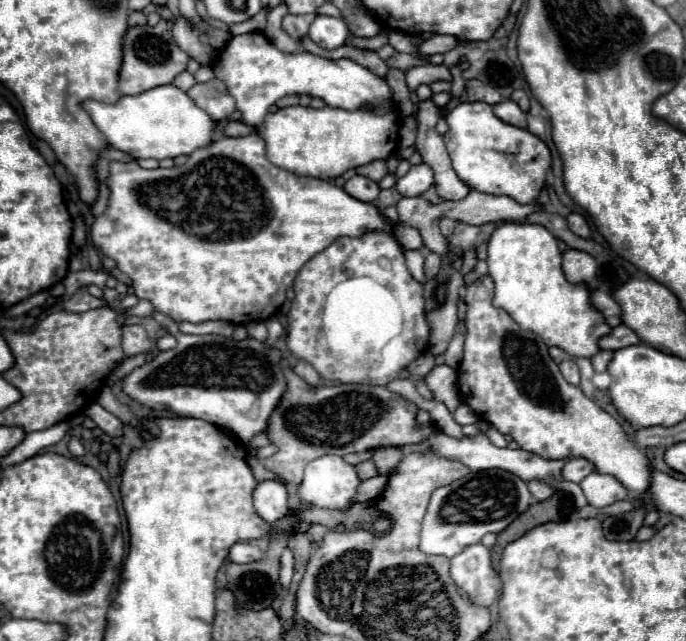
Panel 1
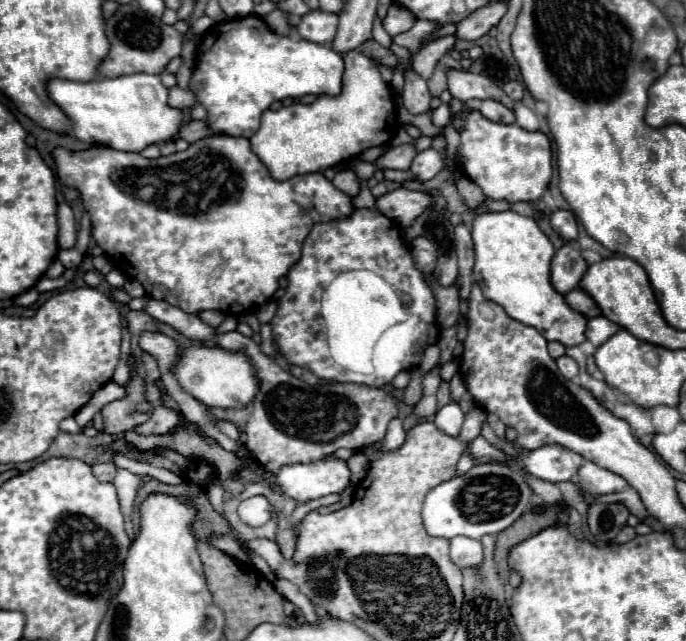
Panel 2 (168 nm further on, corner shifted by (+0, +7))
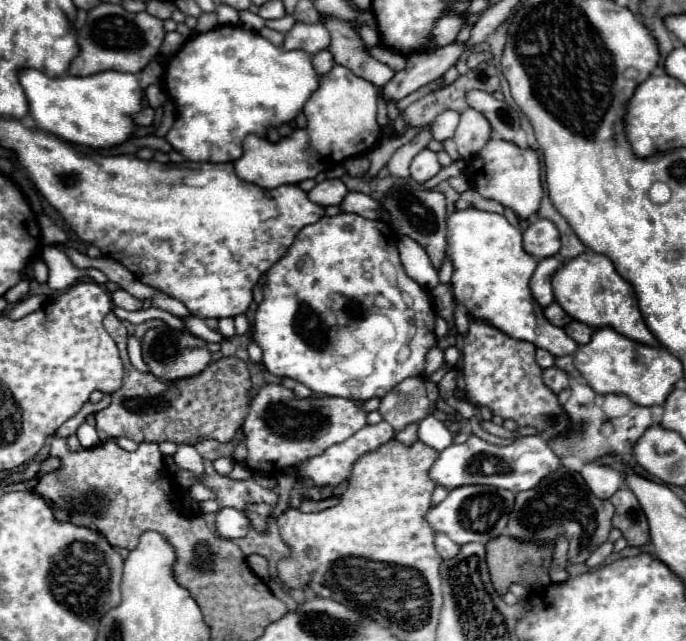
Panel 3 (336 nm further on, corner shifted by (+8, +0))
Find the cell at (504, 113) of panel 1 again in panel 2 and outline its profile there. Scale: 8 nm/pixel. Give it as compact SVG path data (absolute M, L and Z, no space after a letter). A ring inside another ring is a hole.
M483 100L481 108L483 116L487 116L489 120L495 122L503 122L503 124L513 124L515 122L515 112L511 108L507 108L505 104L497 102L497 100Z

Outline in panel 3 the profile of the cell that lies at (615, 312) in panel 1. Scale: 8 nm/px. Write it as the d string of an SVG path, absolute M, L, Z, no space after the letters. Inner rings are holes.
M551 303L549 307L545 307L543 315L545 315L545 319L547 319L549 323L553 323L553 325L557 325L557 327L565 327L565 325L571 321L571 317L559 307L559 303Z

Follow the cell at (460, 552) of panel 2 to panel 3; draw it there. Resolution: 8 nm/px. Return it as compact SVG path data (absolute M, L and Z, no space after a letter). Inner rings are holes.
M435 533L435 547L443 559L455 557L455 551L459 551L459 545L455 545L445 533Z

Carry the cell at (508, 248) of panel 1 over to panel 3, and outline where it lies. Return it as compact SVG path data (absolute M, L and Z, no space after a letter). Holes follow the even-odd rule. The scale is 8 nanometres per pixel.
M473 207L449 213L445 257L453 263L453 297L473 319L489 323L513 339L529 341L535 347L549 351L553 357L575 353L577 343L561 327L547 323L541 307L531 297L529 279L537 261L523 251L521 229L513 227L503 215Z

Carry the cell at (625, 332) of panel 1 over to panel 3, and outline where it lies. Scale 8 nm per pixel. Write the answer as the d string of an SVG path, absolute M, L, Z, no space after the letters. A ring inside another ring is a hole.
M571 321L571 323L567 323L563 329L565 329L565 333L567 333L573 341L577 341L579 345L587 343L587 341L591 339L591 333L593 333L593 329L591 329L589 325L581 323L581 321Z

